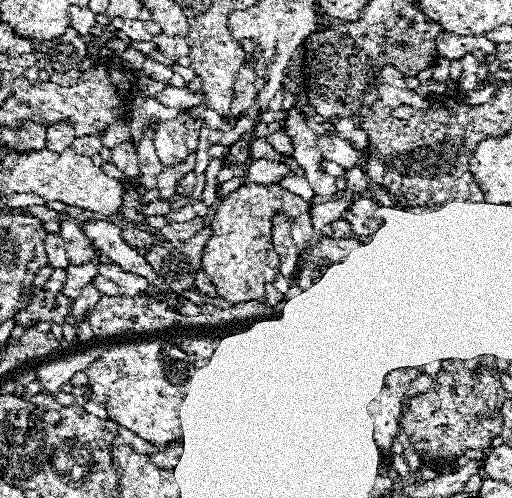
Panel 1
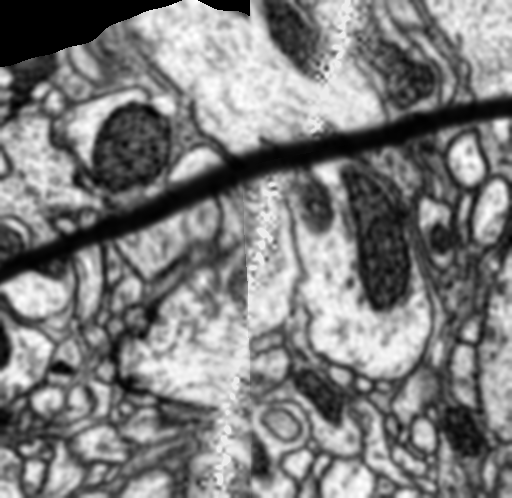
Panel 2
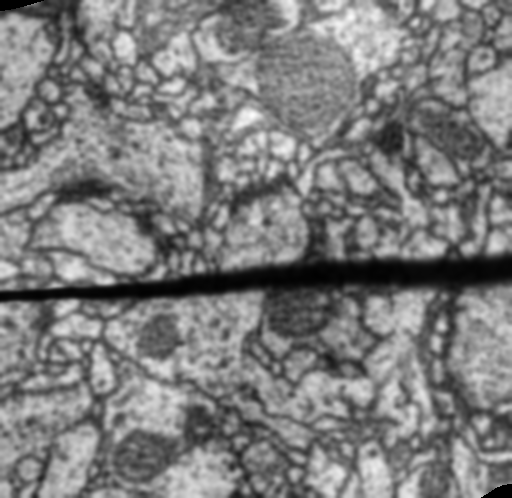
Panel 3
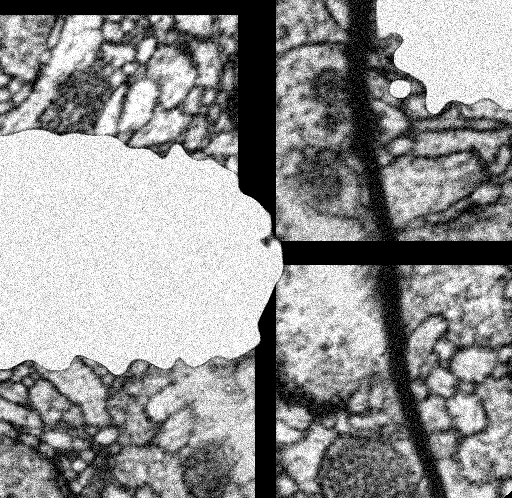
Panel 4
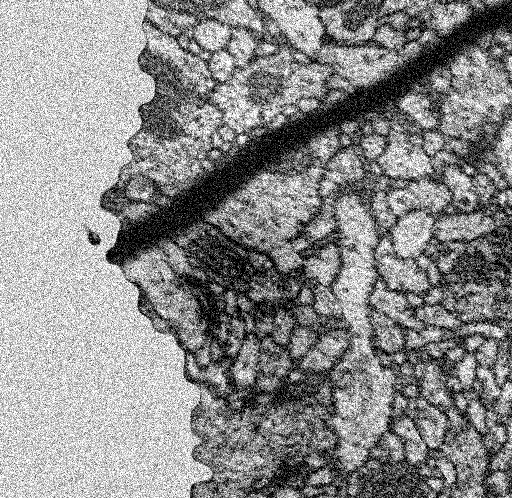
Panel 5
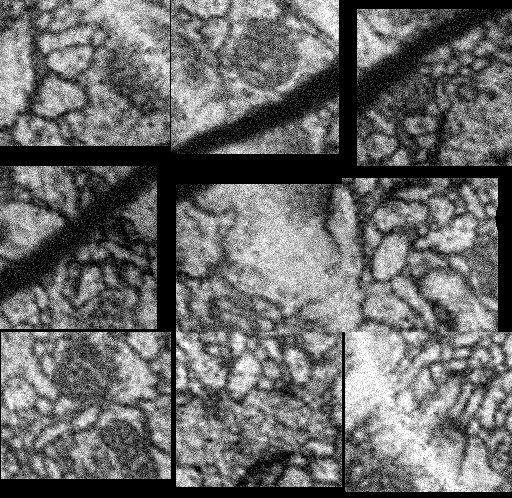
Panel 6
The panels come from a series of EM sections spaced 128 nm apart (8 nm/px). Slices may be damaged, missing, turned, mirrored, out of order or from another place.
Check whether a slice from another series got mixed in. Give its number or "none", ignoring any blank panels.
2

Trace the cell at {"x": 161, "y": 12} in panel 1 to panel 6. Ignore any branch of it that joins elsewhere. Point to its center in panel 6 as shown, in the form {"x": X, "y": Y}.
{"x": 201, "y": 4}

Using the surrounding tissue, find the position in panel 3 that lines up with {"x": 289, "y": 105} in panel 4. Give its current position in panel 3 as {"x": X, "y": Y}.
{"x": 203, "y": 343}

